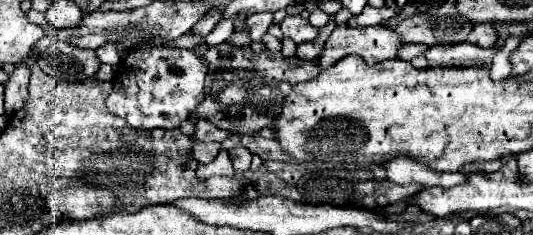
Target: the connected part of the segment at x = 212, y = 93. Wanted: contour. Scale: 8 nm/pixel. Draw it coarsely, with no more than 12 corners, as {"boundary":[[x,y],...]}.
{"boundary":[[214,69],[194,119],[256,135],[284,95],[258,71]]}

